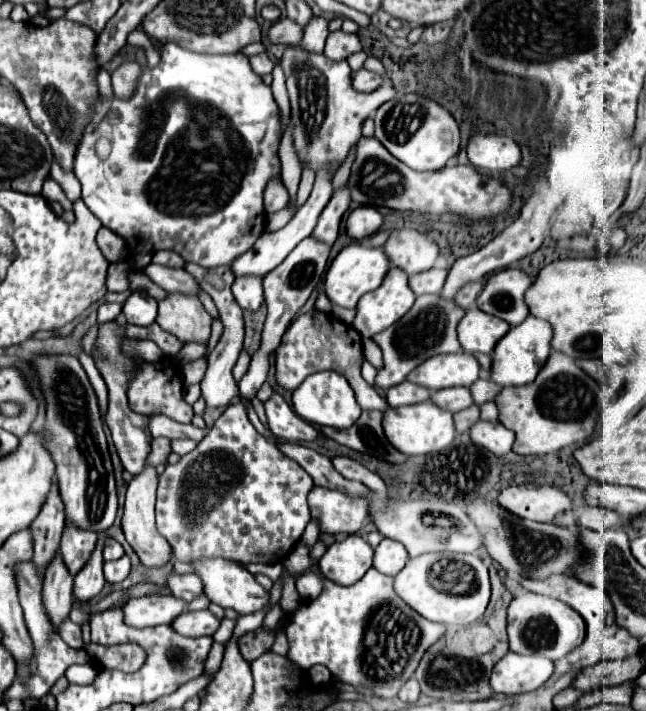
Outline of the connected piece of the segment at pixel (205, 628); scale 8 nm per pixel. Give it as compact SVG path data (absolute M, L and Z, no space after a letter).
M201 610L201 612L183 612L175 622L173 628L183 634L183 636L213 636L217 632L217 628L221 626L221 620L217 616L213 616L209 610Z

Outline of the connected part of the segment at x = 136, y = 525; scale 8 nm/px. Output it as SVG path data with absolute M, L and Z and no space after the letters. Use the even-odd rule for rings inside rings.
M145 466L143 472L139 472L129 482L127 496L125 496L125 506L123 506L125 538L131 544L131 548L137 552L139 560L147 568L159 568L159 566L165 566L171 560L171 546L155 528L155 492L157 492L157 470L155 470L155 466Z

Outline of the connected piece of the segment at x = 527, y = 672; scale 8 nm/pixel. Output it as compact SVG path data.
M509 646L507 654L505 654L505 656L495 664L495 668L493 668L491 686L493 686L495 694L523 694L523 692L533 692L533 690L537 690L539 686L543 686L543 684L551 678L551 674L553 674L553 662L551 662L549 658L543 658L543 656L521 656L521 654L517 654L517 652L513 652L511 646Z

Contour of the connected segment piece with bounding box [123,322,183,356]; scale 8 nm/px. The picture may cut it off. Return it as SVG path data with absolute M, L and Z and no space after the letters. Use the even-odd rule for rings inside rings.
M153 322L147 328L139 328L139 326L125 324L123 334L129 336L129 338L151 338L163 352L171 352L171 356L175 356L183 348L181 340L177 340L171 332L165 332L157 322Z

